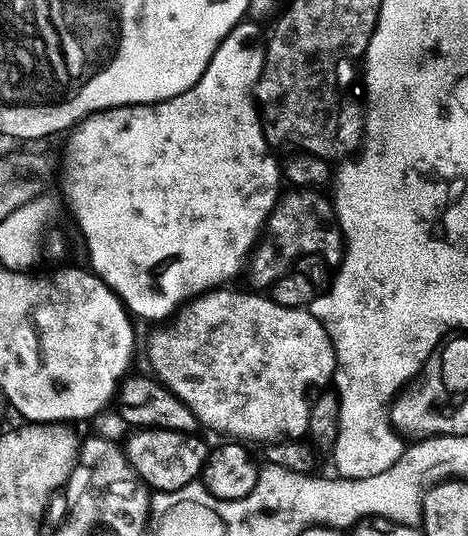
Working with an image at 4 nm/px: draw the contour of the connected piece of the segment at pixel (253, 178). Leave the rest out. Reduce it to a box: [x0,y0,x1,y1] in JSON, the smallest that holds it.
[63,22,281,322]

